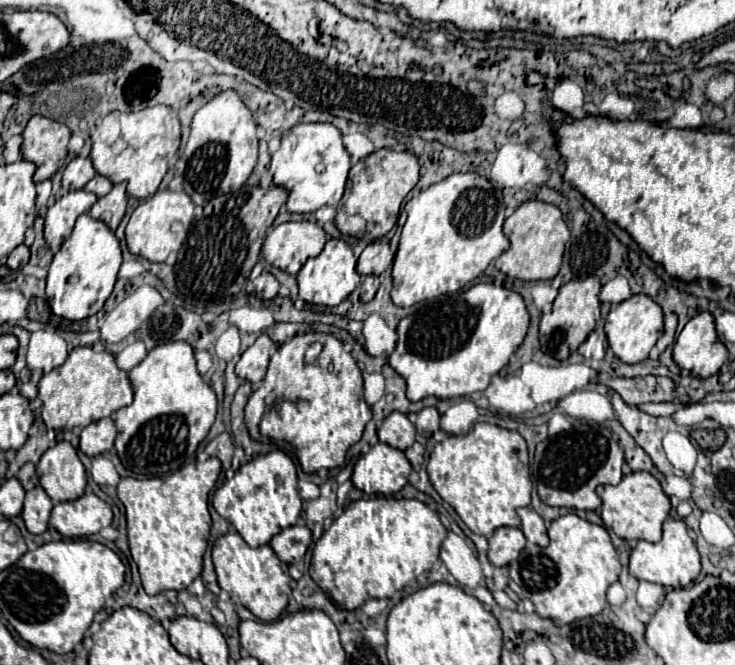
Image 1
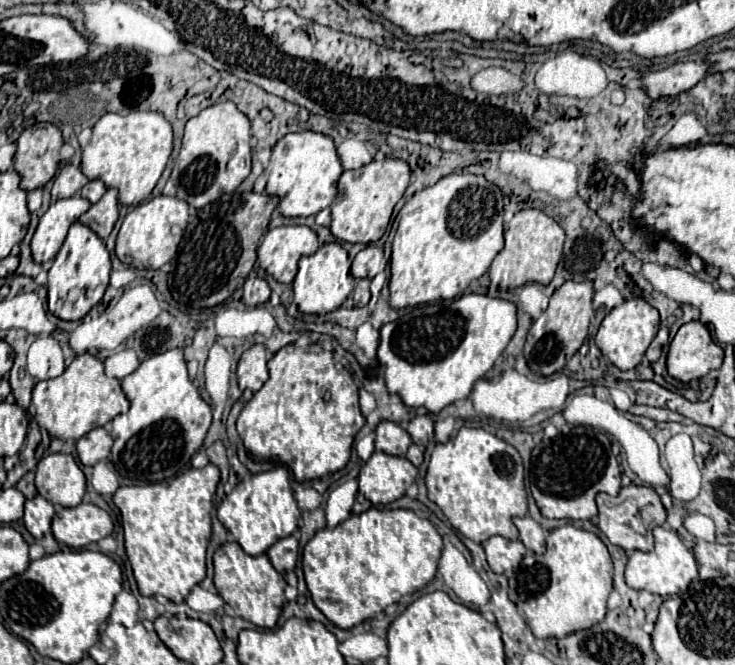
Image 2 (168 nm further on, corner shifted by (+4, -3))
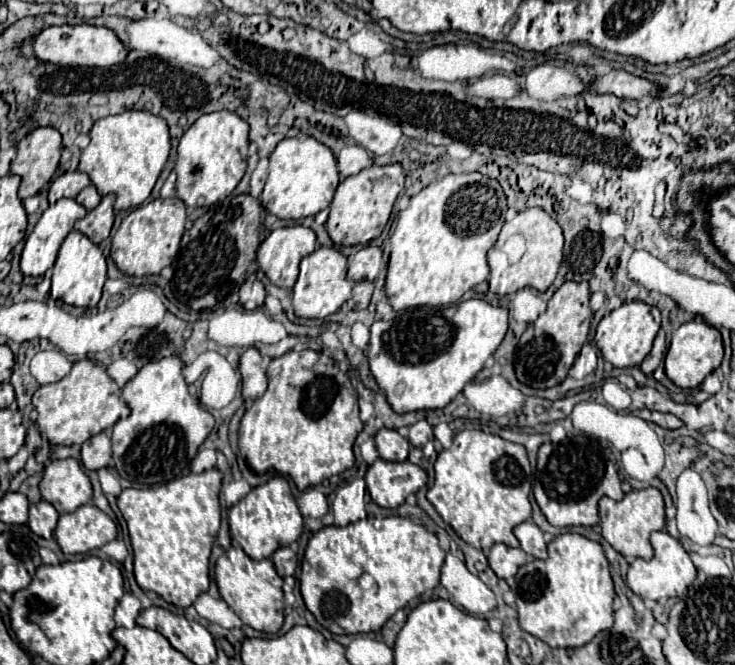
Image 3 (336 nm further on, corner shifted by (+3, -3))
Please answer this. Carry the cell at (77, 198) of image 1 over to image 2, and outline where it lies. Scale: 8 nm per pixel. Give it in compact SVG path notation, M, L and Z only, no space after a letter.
M82 196L64 198L50 204L46 214L40 218L40 224L30 242L32 260L36 264L44 264L52 260L58 254L70 224L74 224L88 208L90 202Z

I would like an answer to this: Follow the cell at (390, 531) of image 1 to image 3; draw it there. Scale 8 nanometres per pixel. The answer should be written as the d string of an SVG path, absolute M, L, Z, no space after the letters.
M367 516L363 520L357 520L357 522L351 522L347 526L327 526L327 528L321 528L319 532L315 532L307 544L307 550L305 550L305 558L303 558L303 564L301 564L301 578L299 578L299 584L301 584L301 594L303 594L303 600L305 600L305 606L309 608L309 612L317 618L317 622L321 626L325 626L329 632L333 634L359 634L359 632L373 632L373 630L379 630L397 610L405 608L409 604L409 600L421 596L423 592L427 590L433 590L437 584L439 584L439 570L441 570L441 564L445 560L445 550L439 546L439 540L433 532L429 532L423 524L417 524L413 522L409 516L387 516L387 518L373 518L373 516Z

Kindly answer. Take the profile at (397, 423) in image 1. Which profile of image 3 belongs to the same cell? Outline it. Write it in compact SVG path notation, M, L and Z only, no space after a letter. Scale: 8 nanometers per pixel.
M381 428L375 434L375 446L377 446L377 452L379 452L379 456L383 460L403 462L403 460L407 460L407 452L409 452L411 444L397 430L393 430L393 428Z

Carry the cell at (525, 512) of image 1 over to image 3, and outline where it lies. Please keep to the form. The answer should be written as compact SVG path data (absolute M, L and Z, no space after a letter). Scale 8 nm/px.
M527 520L527 522L521 522L515 526L515 536L517 540L521 542L521 548L531 554L533 558L547 558L547 546L545 546L545 538L543 538L543 532L541 528Z

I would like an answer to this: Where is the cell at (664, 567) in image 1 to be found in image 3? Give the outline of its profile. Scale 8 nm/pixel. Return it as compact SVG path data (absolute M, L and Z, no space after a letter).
M653 532L651 534L651 544L655 550L655 556L647 562L643 558L635 558L631 560L627 572L627 584L629 588L639 594L643 600L659 600L659 598L671 598L671 596L679 596L683 594L689 584L697 578L697 568L691 562L689 554L685 552L685 548L681 546L681 542L677 538L673 538L667 532Z

